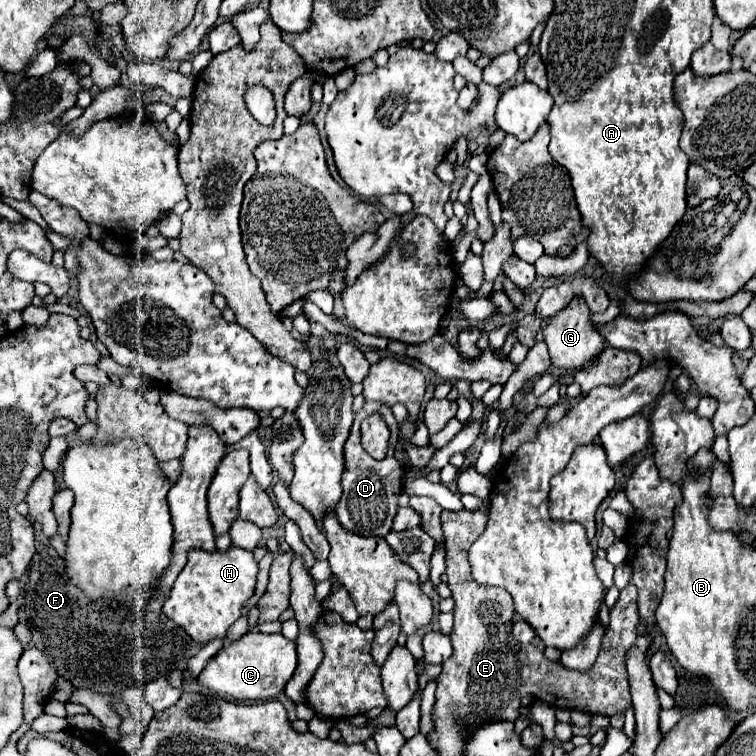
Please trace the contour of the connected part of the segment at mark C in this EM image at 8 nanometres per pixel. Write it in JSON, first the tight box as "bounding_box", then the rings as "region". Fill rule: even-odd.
{"bounding_box":[198,631,296,701],"region":[[[248,631],[242,639],[224,645],[222,651],[208,661],[198,681],[210,691],[222,693],[236,701],[264,701],[274,699],[284,691],[292,673],[296,671],[296,643],[286,639],[282,633],[258,633]]]}

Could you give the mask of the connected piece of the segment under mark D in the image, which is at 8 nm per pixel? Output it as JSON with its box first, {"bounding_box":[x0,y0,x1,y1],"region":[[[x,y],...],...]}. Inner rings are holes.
{"bounding_box":[336,401,406,537],"region":[[[364,401],[362,409],[354,417],[354,425],[350,429],[348,443],[344,443],[346,471],[344,471],[344,479],[342,479],[342,497],[340,497],[340,503],[336,505],[336,515],[338,515],[340,525],[346,531],[358,533],[364,537],[386,537],[390,533],[392,519],[398,511],[398,495],[404,489],[404,477],[406,477],[406,467],[394,457],[396,441],[398,441],[398,423],[392,415],[392,409],[384,403]],[[372,413],[380,413],[382,419],[390,427],[390,449],[388,449],[386,459],[382,459],[382,461],[372,459],[360,443],[360,421],[364,417],[370,417]]]}

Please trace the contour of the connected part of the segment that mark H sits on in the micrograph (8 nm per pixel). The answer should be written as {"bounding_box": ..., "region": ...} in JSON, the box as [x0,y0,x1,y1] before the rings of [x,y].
{"bounding_box":[164,547,258,643],"region":[[[230,547],[228,551],[200,551],[188,553],[188,563],[174,581],[170,599],[164,601],[164,615],[182,627],[192,641],[208,643],[214,637],[224,639],[228,627],[240,617],[242,605],[254,595],[258,563],[252,551]]]}

